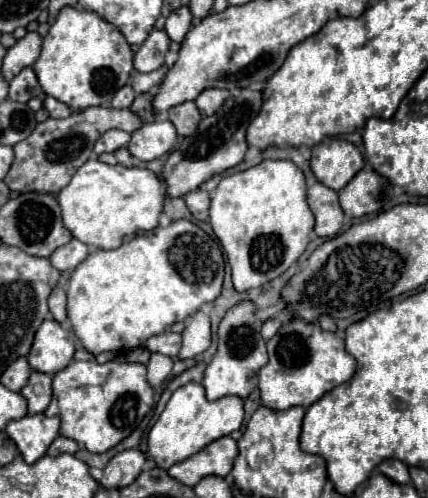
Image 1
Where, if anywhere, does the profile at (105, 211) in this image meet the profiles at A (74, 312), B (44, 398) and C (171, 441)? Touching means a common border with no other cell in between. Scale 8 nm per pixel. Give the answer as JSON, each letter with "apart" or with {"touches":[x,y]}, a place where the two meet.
{"A":{"touches":[122,240]},"B":"apart","C":"apart"}

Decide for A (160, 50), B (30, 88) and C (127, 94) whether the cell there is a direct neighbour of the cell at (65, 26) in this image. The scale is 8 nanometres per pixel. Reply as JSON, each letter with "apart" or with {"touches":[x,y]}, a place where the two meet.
{"A":{"touches":[132,63]},"B":{"touches":[38,81]},"C":{"touches":[116,90]}}

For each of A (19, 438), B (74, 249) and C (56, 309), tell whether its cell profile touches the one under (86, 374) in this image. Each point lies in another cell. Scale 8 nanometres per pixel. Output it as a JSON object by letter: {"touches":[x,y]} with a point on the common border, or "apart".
{"A":{"touches":[57,416]},"B":"apart","C":"apart"}

